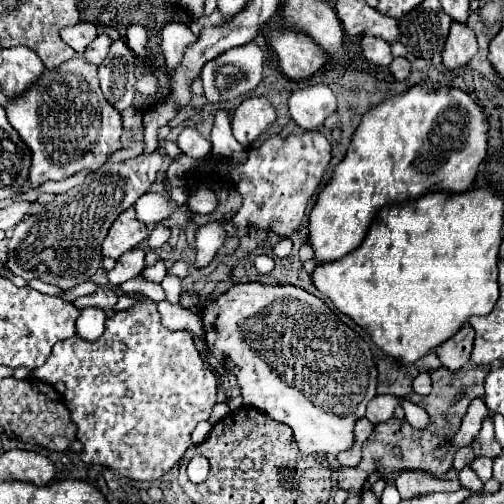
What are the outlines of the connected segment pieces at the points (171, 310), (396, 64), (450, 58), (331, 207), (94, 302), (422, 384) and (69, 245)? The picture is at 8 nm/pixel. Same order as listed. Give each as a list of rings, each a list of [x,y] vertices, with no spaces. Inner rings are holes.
[[[163,300],[157,306],[159,306],[161,322],[163,322],[165,328],[169,328],[169,330],[189,330],[191,334],[205,340],[205,330],[203,330],[203,324],[201,324],[203,308],[197,308],[197,306],[183,308],[181,304],[171,304],[169,300]]]
[[[393,58],[393,62],[389,64],[389,70],[391,74],[397,78],[397,80],[405,80],[409,76],[409,62],[407,58]]]
[[[453,22],[443,50],[443,64],[449,70],[459,68],[467,64],[475,52],[477,52],[477,40],[473,36],[473,30],[467,24]]]
[[[415,84],[407,92],[387,98],[365,112],[345,158],[335,166],[331,180],[319,192],[309,216],[309,242],[313,244],[317,262],[333,262],[353,252],[363,242],[371,220],[385,204],[407,202],[435,188],[447,192],[469,190],[481,160],[487,156],[487,132],[489,120],[485,110],[467,92],[453,86],[429,90],[427,86]]]
[[[97,286],[97,290],[89,296],[83,296],[83,298],[77,298],[73,304],[77,308],[87,308],[87,306],[99,306],[103,310],[109,310],[113,308],[113,304],[117,302],[117,294],[109,288],[109,286]]]
[[[419,374],[419,376],[413,380],[413,392],[425,396],[425,394],[431,394],[431,390],[433,390],[433,384],[431,384],[429,374]]]
[[[155,148],[151,154],[143,154],[133,160],[109,162],[91,172],[81,186],[75,186],[65,194],[57,194],[43,212],[23,218],[13,228],[7,268],[27,282],[39,278],[41,282],[59,286],[63,290],[89,282],[101,266],[101,244],[111,224],[121,212],[133,206],[137,198],[149,192],[151,184],[157,180],[161,164],[163,152],[161,148]]]

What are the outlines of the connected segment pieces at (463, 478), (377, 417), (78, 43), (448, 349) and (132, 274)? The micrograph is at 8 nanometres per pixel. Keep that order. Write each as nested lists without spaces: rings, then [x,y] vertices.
[[[467,464],[467,466],[459,472],[459,482],[461,482],[463,488],[469,488],[471,492],[477,492],[477,490],[481,488],[481,484],[483,484],[483,482],[477,478],[477,474],[473,472],[471,464]]]
[[[375,396],[367,404],[367,420],[371,424],[385,422],[389,416],[393,416],[393,410],[397,404],[399,404],[399,400],[395,396]]]
[[[79,22],[61,30],[63,42],[69,44],[75,52],[83,52],[95,40],[95,36],[97,36],[97,30],[95,30],[95,24],[91,22]]]
[[[463,324],[457,334],[453,334],[445,344],[441,344],[435,352],[441,360],[441,364],[449,370],[459,370],[465,366],[471,358],[471,348],[473,348],[473,338],[475,332],[469,324]]]
[[[137,246],[137,248],[133,248],[133,250],[125,252],[125,254],[117,260],[115,268],[109,270],[107,276],[109,276],[109,282],[111,282],[113,286],[117,286],[117,284],[123,284],[123,282],[127,282],[127,280],[131,280],[131,278],[137,278],[143,268],[145,268],[145,250]]]

